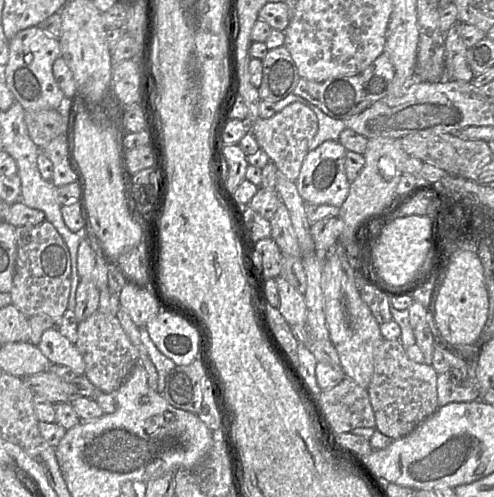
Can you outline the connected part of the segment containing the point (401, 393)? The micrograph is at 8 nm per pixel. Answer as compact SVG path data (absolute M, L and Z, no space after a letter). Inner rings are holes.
M381 340L375 350L374 371L368 387L376 428L391 439L410 434L438 408L437 376L432 365L411 360L400 340Z

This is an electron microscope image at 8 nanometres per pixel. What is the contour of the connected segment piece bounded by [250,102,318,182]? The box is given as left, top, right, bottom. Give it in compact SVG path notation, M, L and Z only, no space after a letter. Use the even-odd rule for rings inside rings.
M300 102L289 104L270 118L258 118L250 125L250 132L255 137L259 147L267 153L277 169L293 182L299 176L303 160L308 154L309 144L317 130L316 115Z

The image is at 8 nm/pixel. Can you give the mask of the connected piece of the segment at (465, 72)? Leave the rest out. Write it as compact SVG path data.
M459 23L445 33L445 79L471 82L474 78L467 62L468 48L459 35Z

